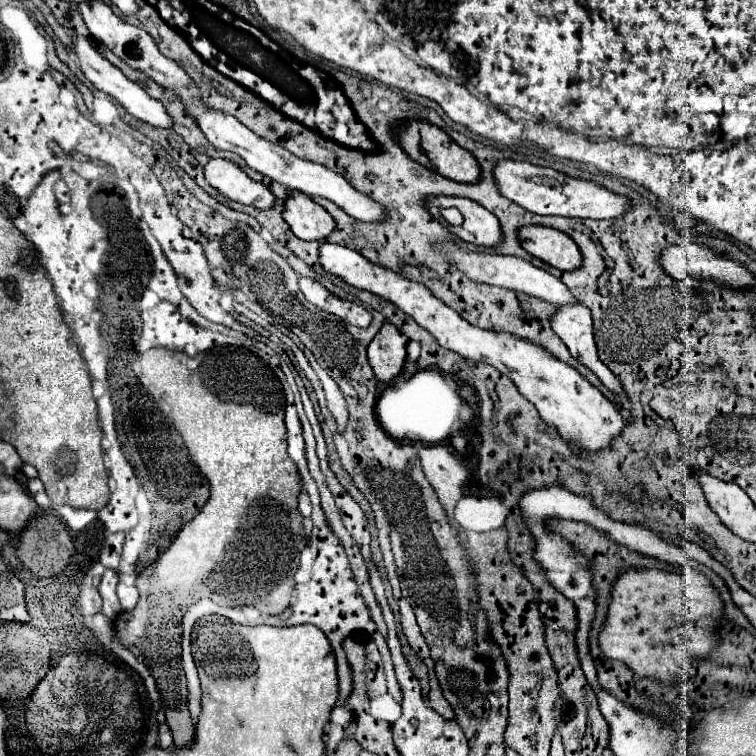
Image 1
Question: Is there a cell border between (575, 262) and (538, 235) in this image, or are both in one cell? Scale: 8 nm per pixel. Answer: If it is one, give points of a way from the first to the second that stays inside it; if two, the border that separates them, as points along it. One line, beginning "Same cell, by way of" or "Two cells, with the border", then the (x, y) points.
Same cell, by way of (575, 257), (551, 235)

